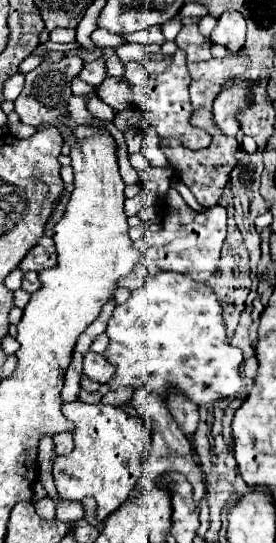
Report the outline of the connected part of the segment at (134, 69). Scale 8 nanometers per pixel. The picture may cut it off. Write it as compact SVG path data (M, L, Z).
M183 50L175 52L171 68L163 74L151 74L145 70L143 64L129 62L129 64L125 64L125 78L129 80L129 84L133 88L135 104L139 106L139 110L143 114L141 128L147 128L151 124L151 126L155 126L155 130L161 138L175 138L189 150L201 150L211 144L211 134L207 134L205 130L195 128L191 124L191 114L193 114L193 106L189 100L191 76L187 70L187 56L183 56Z

